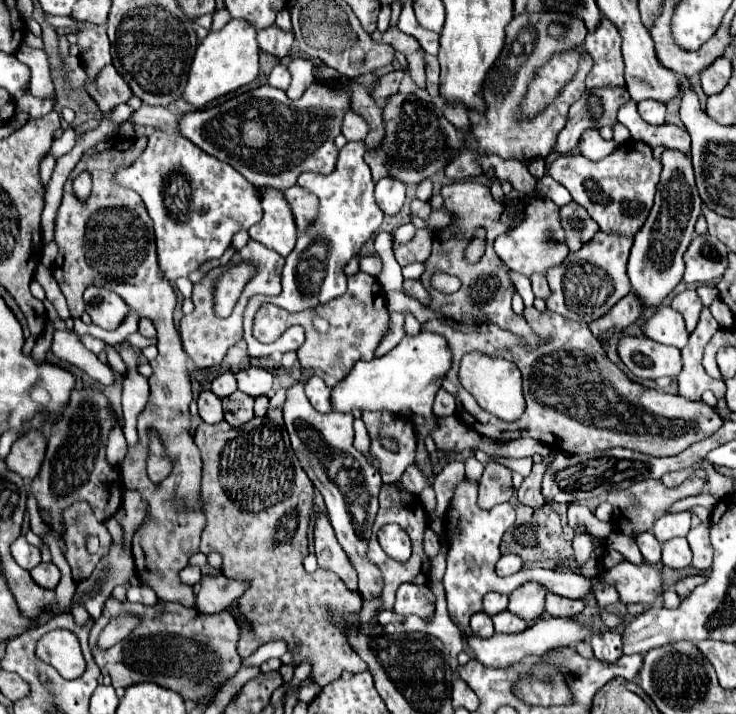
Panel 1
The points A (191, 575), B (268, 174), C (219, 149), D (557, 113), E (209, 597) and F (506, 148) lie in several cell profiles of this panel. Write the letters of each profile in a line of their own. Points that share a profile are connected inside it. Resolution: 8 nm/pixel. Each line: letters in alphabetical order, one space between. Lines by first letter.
A
B C
D F
E

